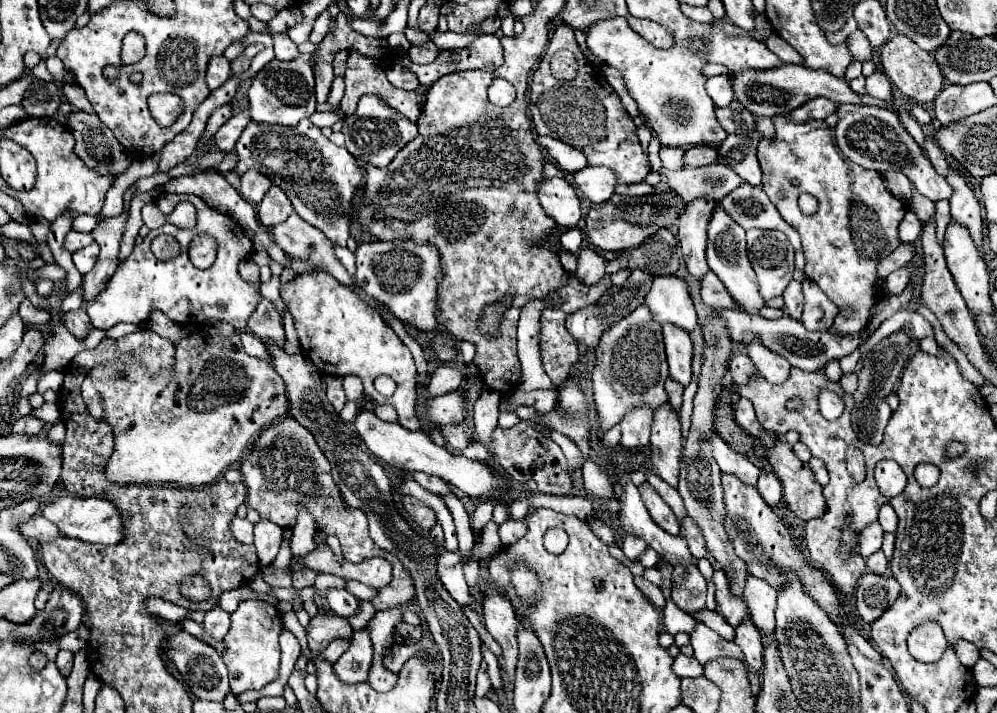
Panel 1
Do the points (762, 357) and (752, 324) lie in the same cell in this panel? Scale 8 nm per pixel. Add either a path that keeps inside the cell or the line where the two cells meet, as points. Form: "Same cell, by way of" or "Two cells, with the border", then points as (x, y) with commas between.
Two cells, with the border (743, 345), (759, 340), (771, 351), (786, 357), (792, 367)

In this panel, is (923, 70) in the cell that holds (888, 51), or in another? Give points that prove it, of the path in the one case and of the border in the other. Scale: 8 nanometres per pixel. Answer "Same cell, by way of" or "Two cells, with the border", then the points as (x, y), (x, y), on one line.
Same cell, by way of (901, 65)

